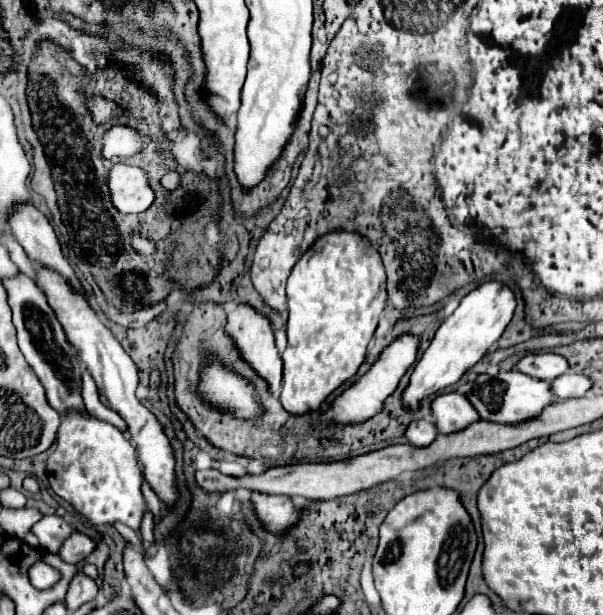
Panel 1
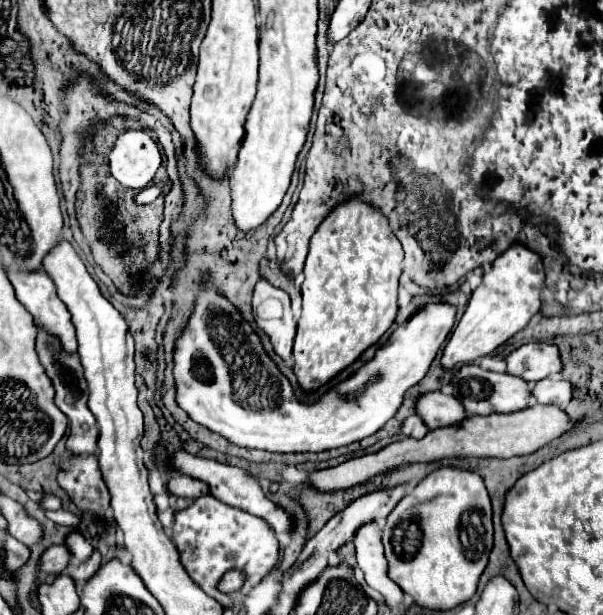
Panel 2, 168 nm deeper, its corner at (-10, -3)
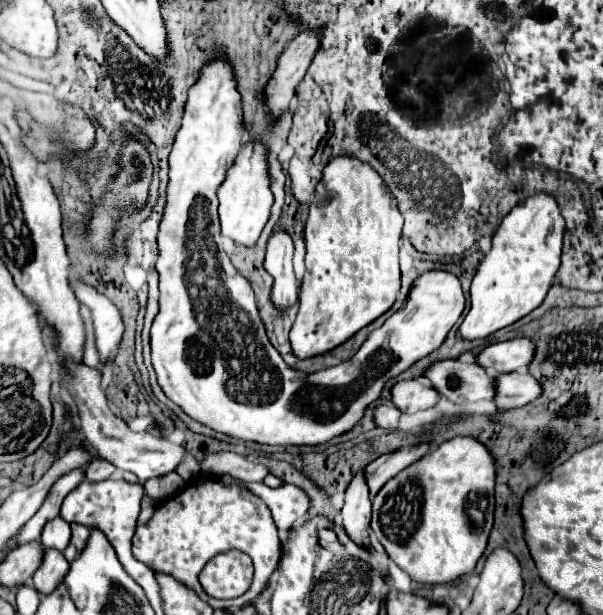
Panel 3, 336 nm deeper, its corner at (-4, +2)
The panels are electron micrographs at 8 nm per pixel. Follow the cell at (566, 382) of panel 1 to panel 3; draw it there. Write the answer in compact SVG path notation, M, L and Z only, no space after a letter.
M513 371L509 375L497 377L497 399L495 405L499 411L513 407L523 407L541 395L541 385L529 373Z

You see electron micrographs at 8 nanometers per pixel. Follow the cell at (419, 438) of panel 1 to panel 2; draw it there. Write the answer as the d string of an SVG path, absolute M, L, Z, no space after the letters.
M415 414L415 416L409 416L405 422L403 422L403 426L401 426L401 432L405 434L405 436L411 436L411 438L417 438L417 440L421 440L425 434L427 434L427 426L423 424L423 420Z

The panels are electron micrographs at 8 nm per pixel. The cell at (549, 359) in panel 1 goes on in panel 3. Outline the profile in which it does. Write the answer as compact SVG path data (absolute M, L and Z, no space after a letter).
M511 339L503 343L487 345L479 355L477 363L489 375L501 375L511 371L523 371L533 359L533 343L529 339Z

